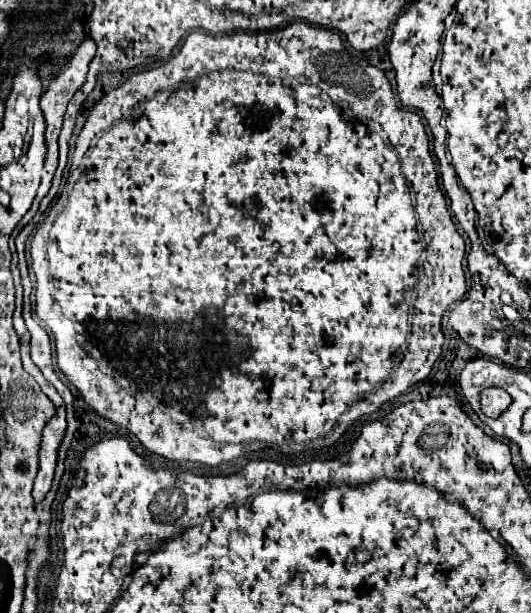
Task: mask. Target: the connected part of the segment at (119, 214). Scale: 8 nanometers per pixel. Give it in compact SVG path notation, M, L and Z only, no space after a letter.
M302 21L290 23L290 25L282 27L282 29L268 31L268 33L232 33L232 35L214 37L214 35L208 35L208 33L202 33L202 31L194 31L194 33L190 33L186 37L186 41L180 47L180 51L172 59L168 59L164 65L160 65L158 69L148 69L148 71L134 73L120 87L116 87L114 91L106 93L94 105L94 109L90 111L90 115L88 115L88 119L86 119L86 123L82 127L82 131L78 133L76 149L74 149L74 157L72 157L72 165L70 165L68 183L64 185L56 205L50 209L46 221L34 233L30 253L32 253L32 269L34 269L34 275L36 275L36 307L34 307L34 311L36 311L38 319L54 335L58 369L80 391L84 401L100 417L110 419L112 423L116 423L120 427L126 427L130 433L134 433L142 441L142 445L146 449L166 457L168 461L193 461L211 467L223 462L229 462L248 451L253 451L253 443L276 445L278 443L276 437L296 437L298 445L302 445L306 441L314 441L318 437L324 437L324 445L310 445L310 449L330 447L332 443L336 443L345 433L346 427L352 425L358 417L376 411L386 401L390 401L390 399L399 396L400 393L404 393L410 385L414 385L418 381L424 381L429 376L434 361L440 357L442 343L444 343L444 335L442 335L442 329L440 329L440 319L444 315L442 311L446 311L450 303L460 301L464 297L464 293L466 293L466 277L464 277L462 269L465 242L462 239L462 235L456 231L456 225L454 225L454 221L450 217L450 211L446 207L444 193L438 187L438 175L436 175L434 161L432 161L430 151L428 151L428 135L424 131L424 125L422 125L418 113L406 109L400 103L398 95L392 91L392 85L386 79L384 71L374 67L374 65L370 65L364 57L348 51L342 45L342 39L340 39L340 35L336 31L312 27L312 25L302 23Z

